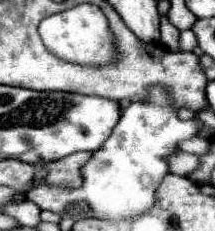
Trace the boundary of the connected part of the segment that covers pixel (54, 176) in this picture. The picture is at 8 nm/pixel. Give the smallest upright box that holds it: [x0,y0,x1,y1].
[47,152,91,188]

